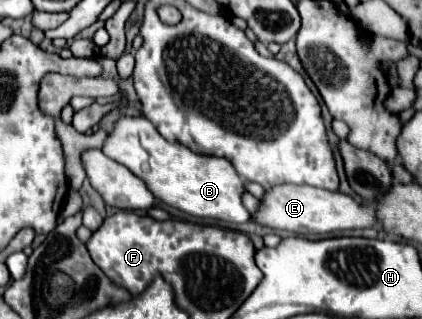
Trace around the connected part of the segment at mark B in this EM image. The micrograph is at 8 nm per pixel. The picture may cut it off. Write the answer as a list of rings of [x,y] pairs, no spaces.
[[[135,116],[135,118],[121,118],[115,126],[115,130],[109,134],[109,138],[105,140],[103,152],[113,158],[115,162],[127,166],[135,176],[139,176],[141,180],[147,182],[147,188],[165,204],[179,208],[191,216],[199,216],[199,218],[213,218],[213,220],[223,220],[223,222],[235,222],[235,224],[243,224],[251,220],[251,214],[247,212],[247,208],[243,206],[243,194],[247,192],[243,178],[237,174],[237,170],[231,166],[231,162],[227,162],[225,158],[207,158],[207,156],[199,156],[195,152],[191,152],[187,146],[181,144],[173,144],[169,140],[165,140],[157,128],[143,116]]]

